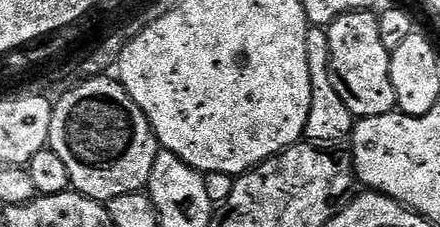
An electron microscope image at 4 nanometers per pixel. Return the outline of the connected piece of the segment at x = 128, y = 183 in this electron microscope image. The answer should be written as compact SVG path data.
M115 78L84 79L76 83L71 92L54 101L49 146L65 161L71 188L100 202L121 198L121 194L144 191L149 182L149 174L153 174L153 162L161 150L149 118Z

